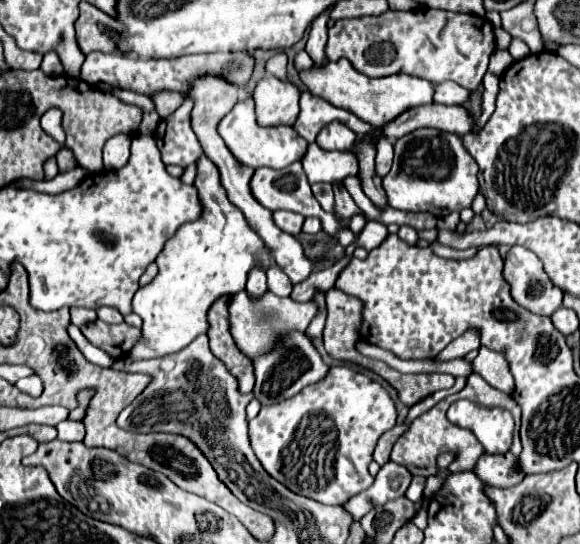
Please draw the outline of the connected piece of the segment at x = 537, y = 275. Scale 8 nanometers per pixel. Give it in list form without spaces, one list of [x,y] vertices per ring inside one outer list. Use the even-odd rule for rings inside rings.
[[[522,246],[510,248],[510,252],[504,260],[504,278],[512,286],[512,298],[534,314],[552,316],[552,312],[556,312],[562,306],[562,296],[564,296],[562,290],[550,282],[550,278],[546,276],[546,272],[542,268],[542,262]]]

